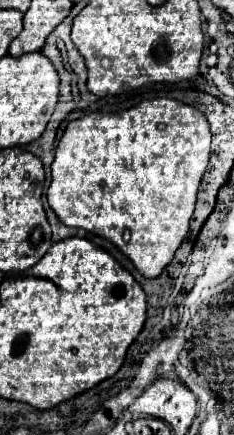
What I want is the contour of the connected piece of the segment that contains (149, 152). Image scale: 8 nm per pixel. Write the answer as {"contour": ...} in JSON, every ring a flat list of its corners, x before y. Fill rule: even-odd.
{"contour":[[154,98,118,112,92,112,66,126,52,162,52,182,46,192,50,208,62,224,84,228,114,242,146,278,158,278,180,248,194,212,196,194,210,160,210,126,194,106]]}

